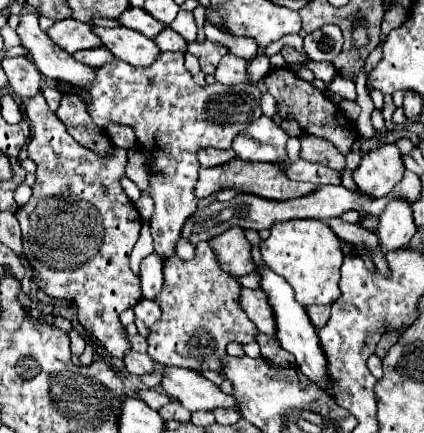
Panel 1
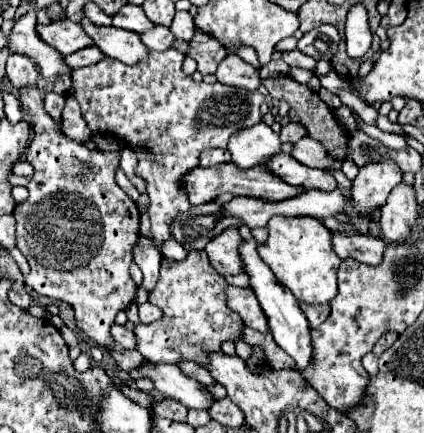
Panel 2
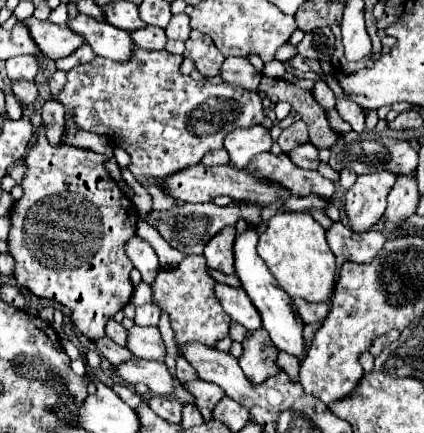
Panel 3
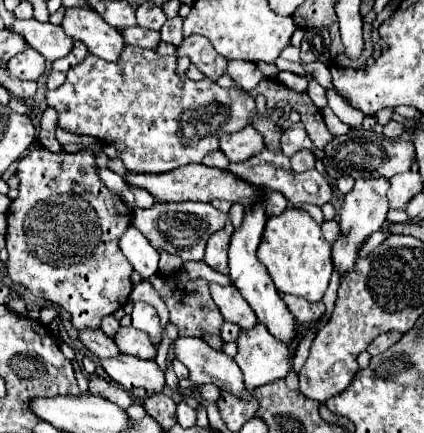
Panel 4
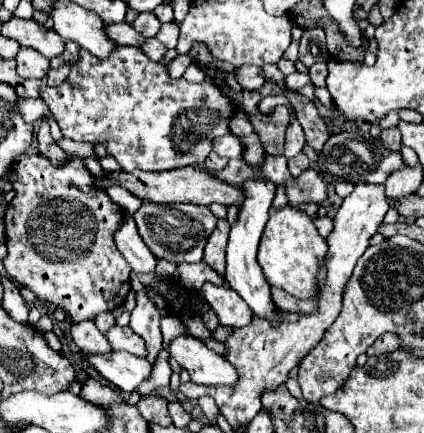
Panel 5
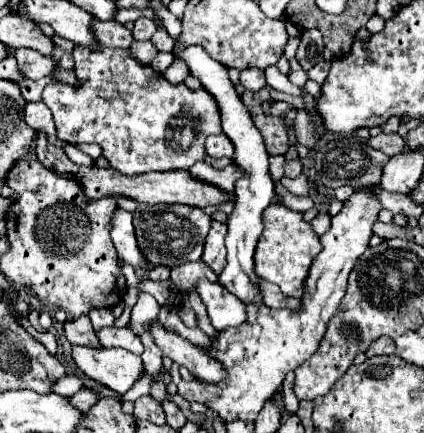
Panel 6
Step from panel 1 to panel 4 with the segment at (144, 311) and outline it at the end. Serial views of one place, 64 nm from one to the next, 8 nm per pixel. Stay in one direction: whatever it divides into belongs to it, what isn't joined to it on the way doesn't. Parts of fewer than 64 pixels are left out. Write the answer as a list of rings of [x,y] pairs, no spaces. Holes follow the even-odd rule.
[[[136,302],[132,310],[132,326],[140,332],[146,332],[154,344],[160,344],[162,328],[160,328],[160,318],[154,306],[146,302]]]

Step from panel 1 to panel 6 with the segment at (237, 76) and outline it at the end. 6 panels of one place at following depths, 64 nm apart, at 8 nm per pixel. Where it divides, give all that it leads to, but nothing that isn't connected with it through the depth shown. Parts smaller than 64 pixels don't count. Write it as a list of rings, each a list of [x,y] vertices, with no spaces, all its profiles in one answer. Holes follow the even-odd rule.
[[[246,68],[242,74],[240,74],[240,84],[250,90],[250,92],[258,92],[266,86],[266,80],[264,80],[264,70],[260,68]]]

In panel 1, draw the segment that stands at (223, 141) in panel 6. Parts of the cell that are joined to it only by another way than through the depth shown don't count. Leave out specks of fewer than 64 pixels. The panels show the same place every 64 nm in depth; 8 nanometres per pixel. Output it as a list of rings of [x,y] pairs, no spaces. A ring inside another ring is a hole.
[[[260,116],[232,142],[232,150],[244,162],[276,162],[286,158],[288,136],[268,116]]]

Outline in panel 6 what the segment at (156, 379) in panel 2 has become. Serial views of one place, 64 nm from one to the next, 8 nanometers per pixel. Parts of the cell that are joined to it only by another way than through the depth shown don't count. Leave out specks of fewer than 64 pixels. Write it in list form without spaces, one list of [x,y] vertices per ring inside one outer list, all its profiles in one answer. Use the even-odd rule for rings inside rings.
[[[72,346],[70,356],[86,378],[118,394],[128,392],[132,384],[144,374],[140,356],[122,348]]]

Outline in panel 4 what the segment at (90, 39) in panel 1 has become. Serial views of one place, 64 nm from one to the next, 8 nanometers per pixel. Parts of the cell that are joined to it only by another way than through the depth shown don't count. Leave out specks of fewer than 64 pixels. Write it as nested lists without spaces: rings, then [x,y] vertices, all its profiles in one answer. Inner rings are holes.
[[[34,18],[16,20],[14,24],[8,26],[8,30],[20,34],[28,46],[38,50],[50,62],[66,56],[74,44],[74,40],[68,40],[68,36],[64,36],[64,32],[60,32],[60,26],[54,26],[50,22],[42,24]]]

